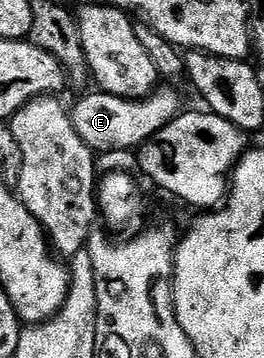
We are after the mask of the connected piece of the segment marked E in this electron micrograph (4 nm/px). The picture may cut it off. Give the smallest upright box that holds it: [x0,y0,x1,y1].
[70,86,181,153]

